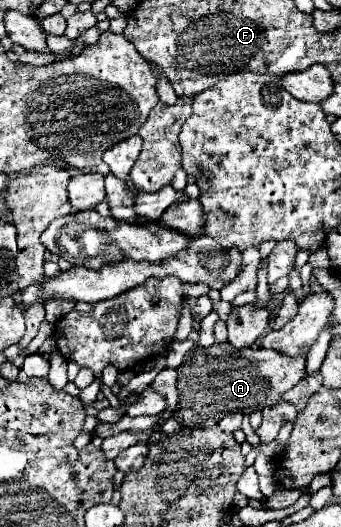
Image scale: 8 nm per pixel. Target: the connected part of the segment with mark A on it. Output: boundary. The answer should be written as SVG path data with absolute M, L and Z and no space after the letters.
M214 344L210 348L204 346L194 346L182 366L178 368L178 408L174 410L174 418L188 428L212 428L220 422L222 414L228 412L242 412L242 414L252 414L254 410L262 410L268 406L276 406L284 392L294 388L302 378L306 376L306 350L302 350L298 356L286 356L276 350L266 350L266 348L240 348L236 350L232 344Z

